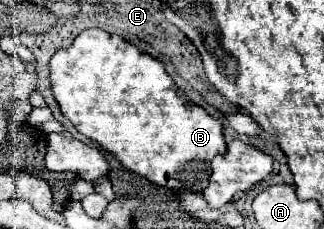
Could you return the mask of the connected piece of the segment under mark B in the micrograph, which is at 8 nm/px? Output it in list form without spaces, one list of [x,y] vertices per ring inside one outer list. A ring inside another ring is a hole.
[[[103,29],[83,31],[67,49],[61,49],[51,57],[49,81],[61,113],[73,123],[73,127],[87,139],[99,143],[105,151],[113,153],[125,169],[147,177],[153,185],[173,191],[201,193],[209,183],[211,159],[227,151],[221,121],[191,103],[185,95],[179,95],[177,85],[167,75],[163,63],[143,53],[121,35]]]

